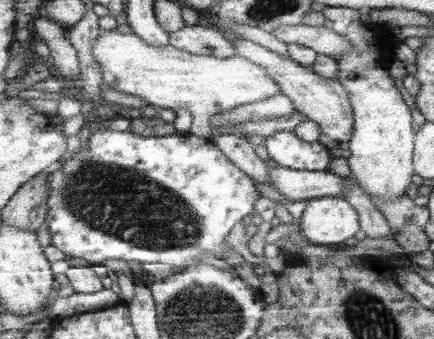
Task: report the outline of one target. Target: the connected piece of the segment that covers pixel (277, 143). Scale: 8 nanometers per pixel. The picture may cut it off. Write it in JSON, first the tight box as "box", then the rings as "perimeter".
{"box":[266,133,335,171],"perimeter":[[[276,133],[266,139],[269,158],[278,165],[298,171],[333,170],[335,159],[322,143],[306,143],[296,133]]]}

